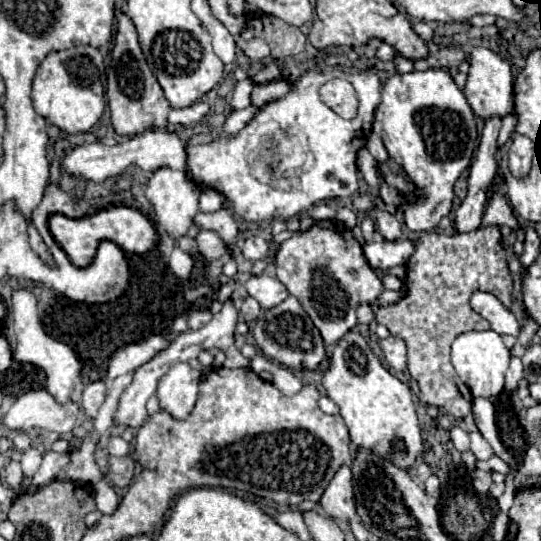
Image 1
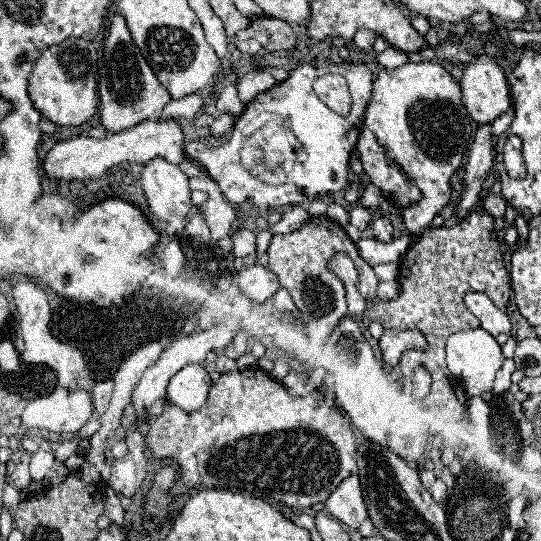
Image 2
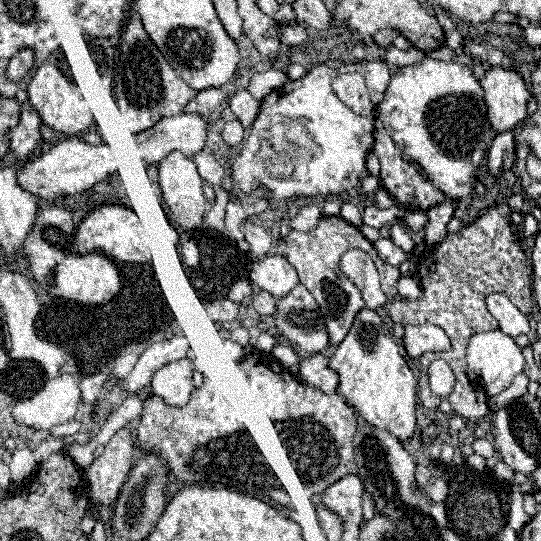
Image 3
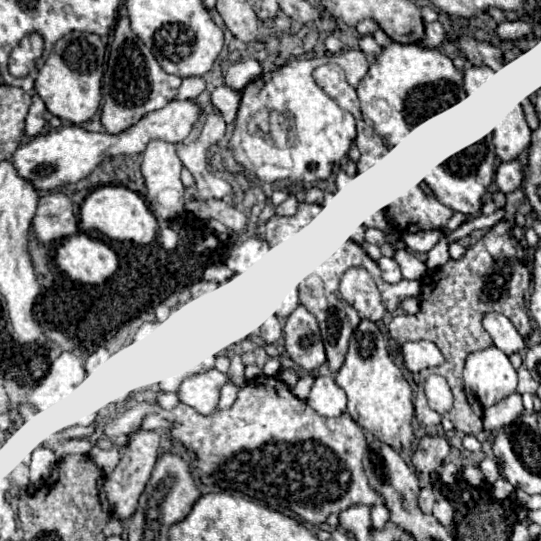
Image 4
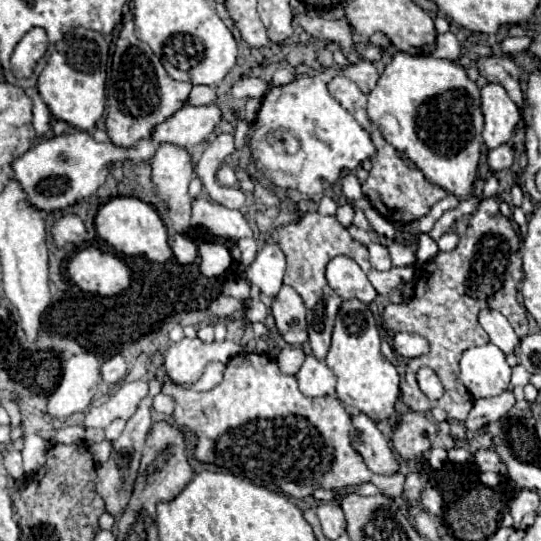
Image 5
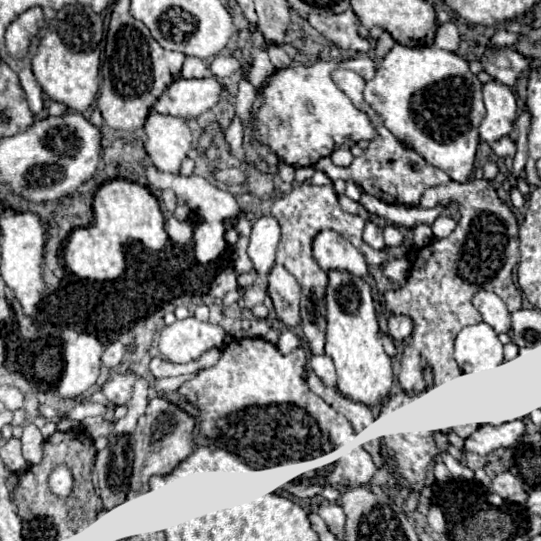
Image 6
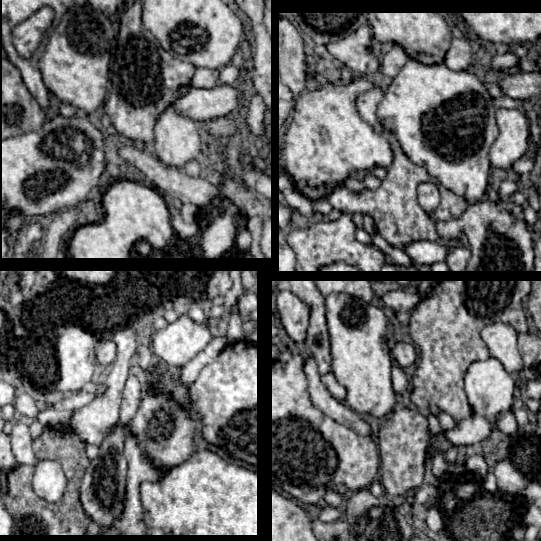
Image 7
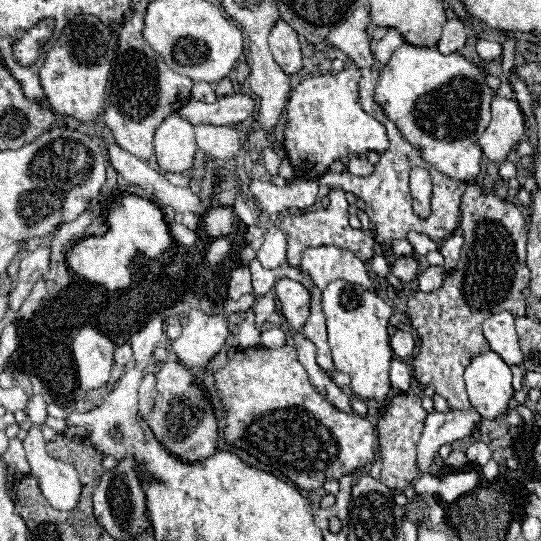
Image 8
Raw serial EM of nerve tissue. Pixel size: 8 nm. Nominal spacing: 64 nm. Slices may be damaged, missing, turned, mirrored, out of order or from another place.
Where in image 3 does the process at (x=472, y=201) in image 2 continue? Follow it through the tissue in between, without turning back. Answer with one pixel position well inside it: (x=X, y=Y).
(x=501, y=157)

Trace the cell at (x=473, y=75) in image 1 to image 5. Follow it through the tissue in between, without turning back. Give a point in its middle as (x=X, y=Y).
(x=502, y=116)

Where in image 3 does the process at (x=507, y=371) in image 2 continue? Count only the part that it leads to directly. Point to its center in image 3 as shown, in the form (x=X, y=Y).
(x=517, y=390)

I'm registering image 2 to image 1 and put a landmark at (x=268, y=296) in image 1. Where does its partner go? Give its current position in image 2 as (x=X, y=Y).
(x=260, y=293)

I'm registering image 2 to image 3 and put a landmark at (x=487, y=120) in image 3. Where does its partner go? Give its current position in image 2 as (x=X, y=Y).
(x=469, y=121)

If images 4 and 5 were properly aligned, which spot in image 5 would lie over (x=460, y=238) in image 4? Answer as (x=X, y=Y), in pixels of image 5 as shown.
(x=448, y=223)

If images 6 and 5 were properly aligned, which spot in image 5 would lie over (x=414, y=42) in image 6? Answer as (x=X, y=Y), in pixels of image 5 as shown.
(x=416, y=48)

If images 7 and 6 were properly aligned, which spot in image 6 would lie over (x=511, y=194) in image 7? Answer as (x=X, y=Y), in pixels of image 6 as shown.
(x=500, y=172)

